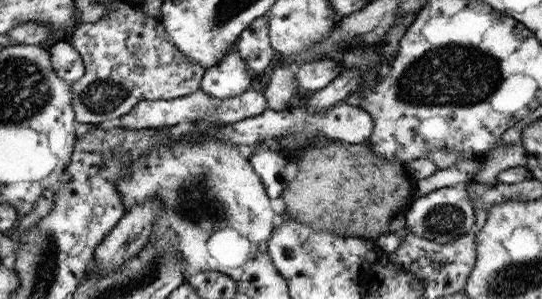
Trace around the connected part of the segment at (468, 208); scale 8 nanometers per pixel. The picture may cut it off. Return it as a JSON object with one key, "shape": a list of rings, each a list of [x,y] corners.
{"shape":[[[463,186],[442,187],[415,198],[405,212],[406,227],[411,234],[437,243],[448,244],[475,229],[474,205]]]}

